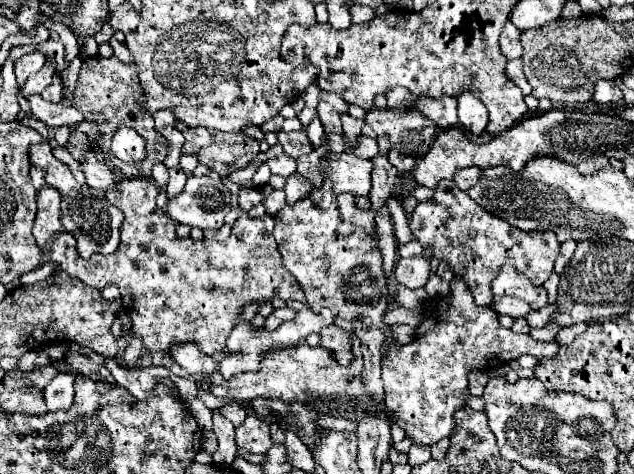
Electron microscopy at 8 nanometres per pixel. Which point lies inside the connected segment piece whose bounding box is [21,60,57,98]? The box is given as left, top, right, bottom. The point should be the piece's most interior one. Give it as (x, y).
(36, 84)

